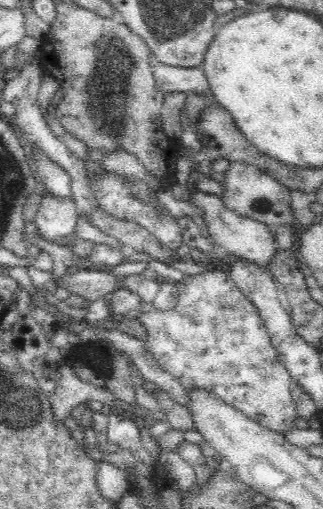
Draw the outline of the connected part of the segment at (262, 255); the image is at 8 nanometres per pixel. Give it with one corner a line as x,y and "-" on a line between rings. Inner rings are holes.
199,191
191,194
189,202
195,207
195,210
197,208
201,210
201,217
207,226
207,234
213,245
225,250
228,257
243,258
265,268
265,265
271,261
271,257
279,252
271,229
254,219
239,216
230,211
227,207
224,207
222,200
217,195

